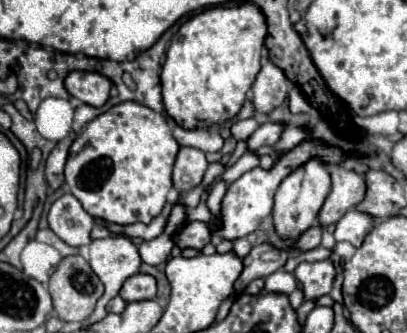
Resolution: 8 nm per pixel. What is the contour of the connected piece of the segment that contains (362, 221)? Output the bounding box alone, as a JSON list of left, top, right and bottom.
[334,208,374,246]

